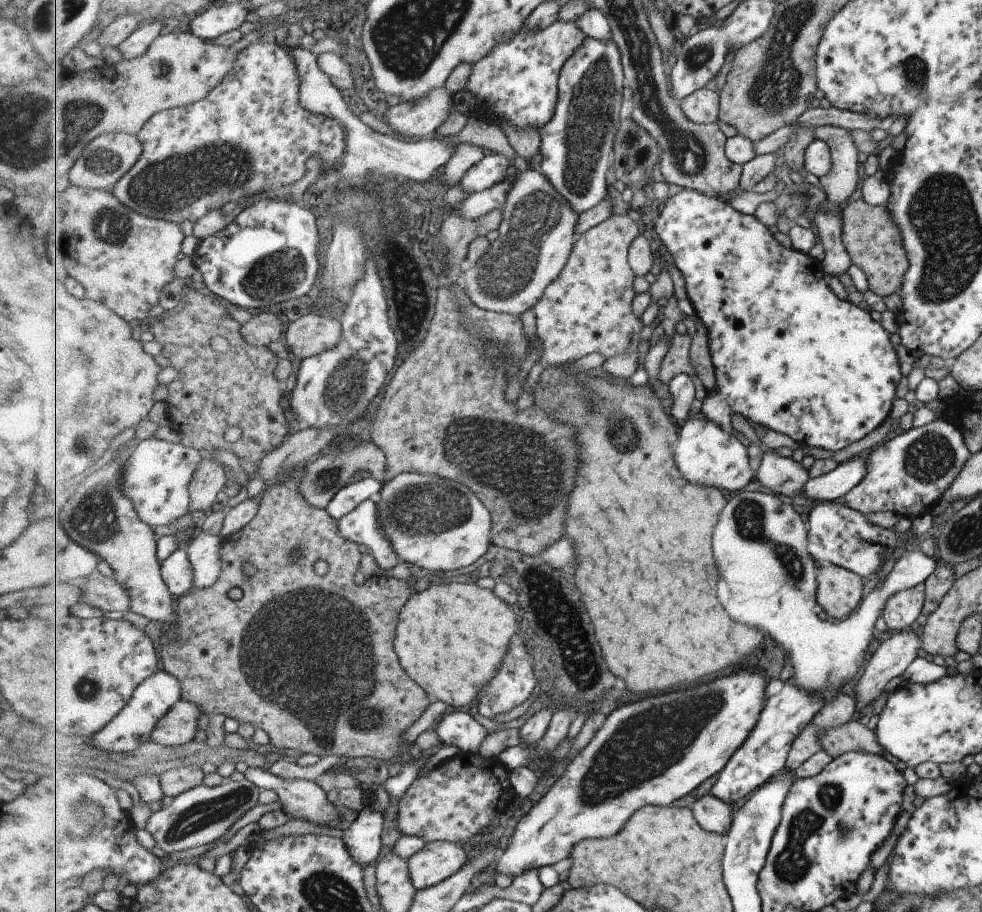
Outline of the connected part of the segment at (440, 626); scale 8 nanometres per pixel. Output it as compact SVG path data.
M446 583L429 586L422 594L418 592L402 611L398 628L397 651L410 676L426 686L426 692L434 700L446 702L449 707L464 709L470 706L482 690L496 678L509 654L510 646L518 634L517 611L509 602L500 598L495 590L482 588L477 583Z

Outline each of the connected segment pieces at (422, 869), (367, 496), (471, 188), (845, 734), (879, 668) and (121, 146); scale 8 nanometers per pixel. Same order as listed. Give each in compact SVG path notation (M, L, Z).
M450 841L427 843L424 850L410 859L412 880L419 890L440 885L466 866L468 849L463 844Z
M374 476L354 482L338 492L328 510L336 520L342 520L363 502L377 499L384 488L384 482Z
M500 153L488 155L461 179L461 185L468 194L480 193L504 182L508 169L512 169L508 157Z
M856 717L842 726L828 728L818 732L822 750L828 755L840 756L846 752L865 751L872 754L881 754L882 746L877 741L874 731L866 725L856 722Z
M919 624L909 630L901 631L898 634L894 634L892 638L877 644L874 647L874 651L870 655L870 662L866 663L866 668L862 672L861 678L858 679L858 683L855 687L856 701L856 717L861 717L860 714L864 712L866 714L867 709L872 703L882 694L884 688L890 680L898 678L904 674L904 670L912 664L912 661L918 656L918 650L920 650L920 634Z
M110 133L94 140L78 158L67 183L90 186L98 190L113 190L115 186L141 161L145 145L139 135Z

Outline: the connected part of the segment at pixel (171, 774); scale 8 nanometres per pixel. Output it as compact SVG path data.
M200 765L182 766L162 772L160 784L164 786L168 796L177 797L197 786L204 784L204 770Z

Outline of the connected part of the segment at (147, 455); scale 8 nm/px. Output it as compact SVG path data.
M152 437L141 441L125 461L124 492L137 503L142 518L150 523L150 526L157 528L170 525L194 511L188 487L193 484L196 471L204 461L199 448L190 447L185 442L167 442Z

